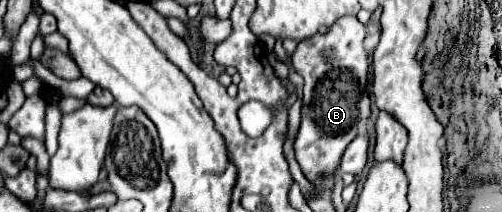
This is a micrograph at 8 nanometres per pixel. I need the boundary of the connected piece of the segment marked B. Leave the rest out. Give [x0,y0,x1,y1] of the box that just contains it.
[291,17,369,195]

